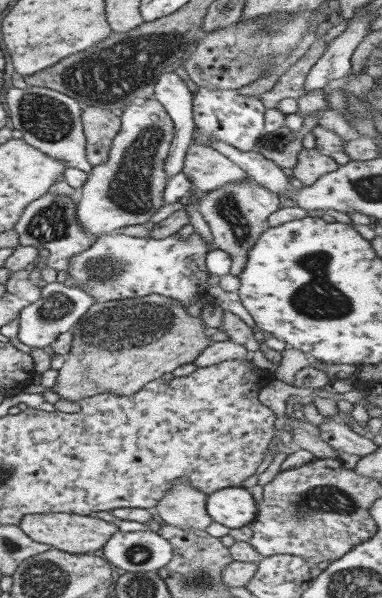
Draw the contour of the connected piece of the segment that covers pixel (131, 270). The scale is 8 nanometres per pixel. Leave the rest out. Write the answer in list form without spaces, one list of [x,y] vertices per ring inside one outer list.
[[[178,232],[165,238],[135,238],[116,233],[99,236],[88,251],[69,259],[66,271],[69,277],[62,280],[68,287],[85,291],[96,302],[144,298],[157,293],[176,299],[186,308],[194,301],[203,303],[203,308],[208,304],[214,305],[216,301],[209,295],[209,271],[205,266],[205,257],[217,246],[208,247],[197,232],[190,235],[188,241],[182,241]]]

